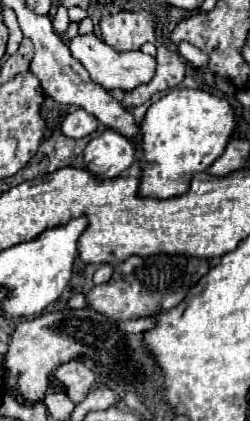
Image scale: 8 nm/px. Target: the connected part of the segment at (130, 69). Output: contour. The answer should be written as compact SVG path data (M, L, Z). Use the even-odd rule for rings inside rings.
M94 33L76 35L74 39L68 41L68 49L72 57L86 67L86 71L90 73L90 79L94 79L94 83L102 85L104 89L122 89L122 91L134 89L142 83L148 83L156 71L156 59L152 55L146 55L142 51L118 53L110 45L106 45L102 39L98 39Z

